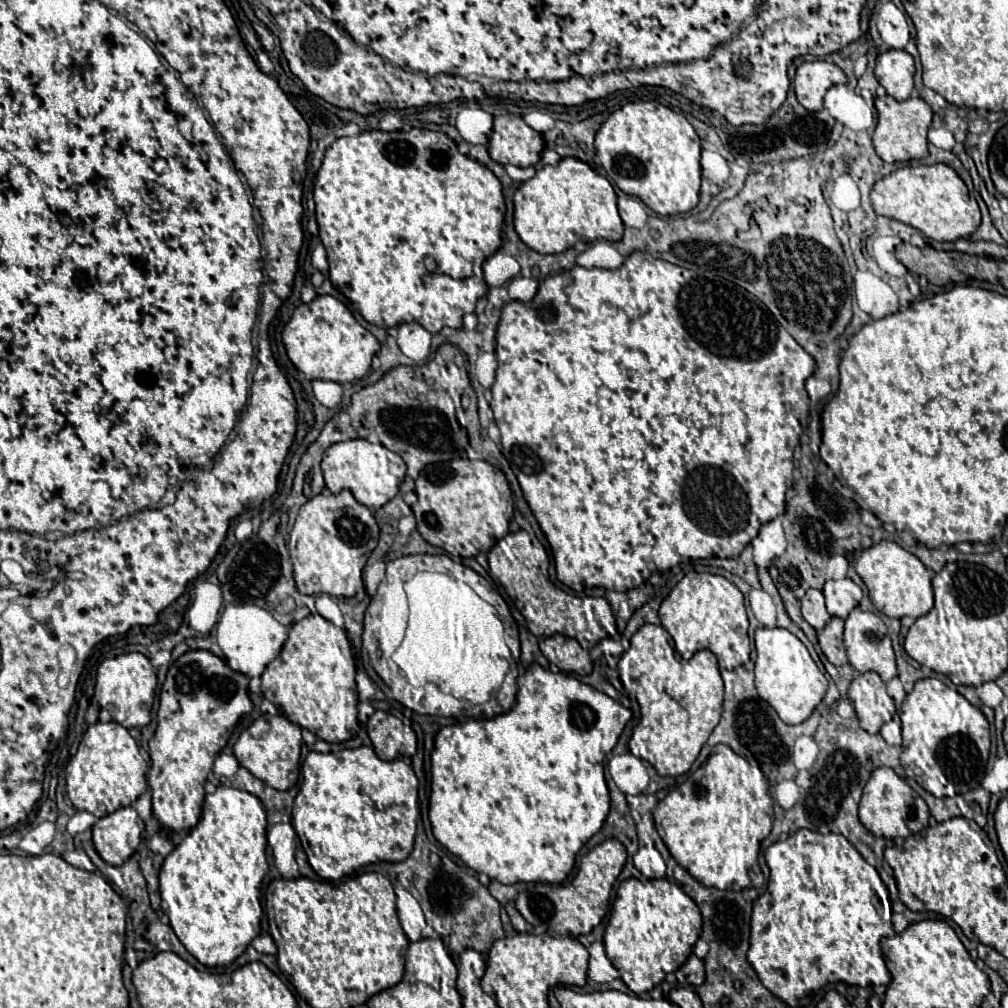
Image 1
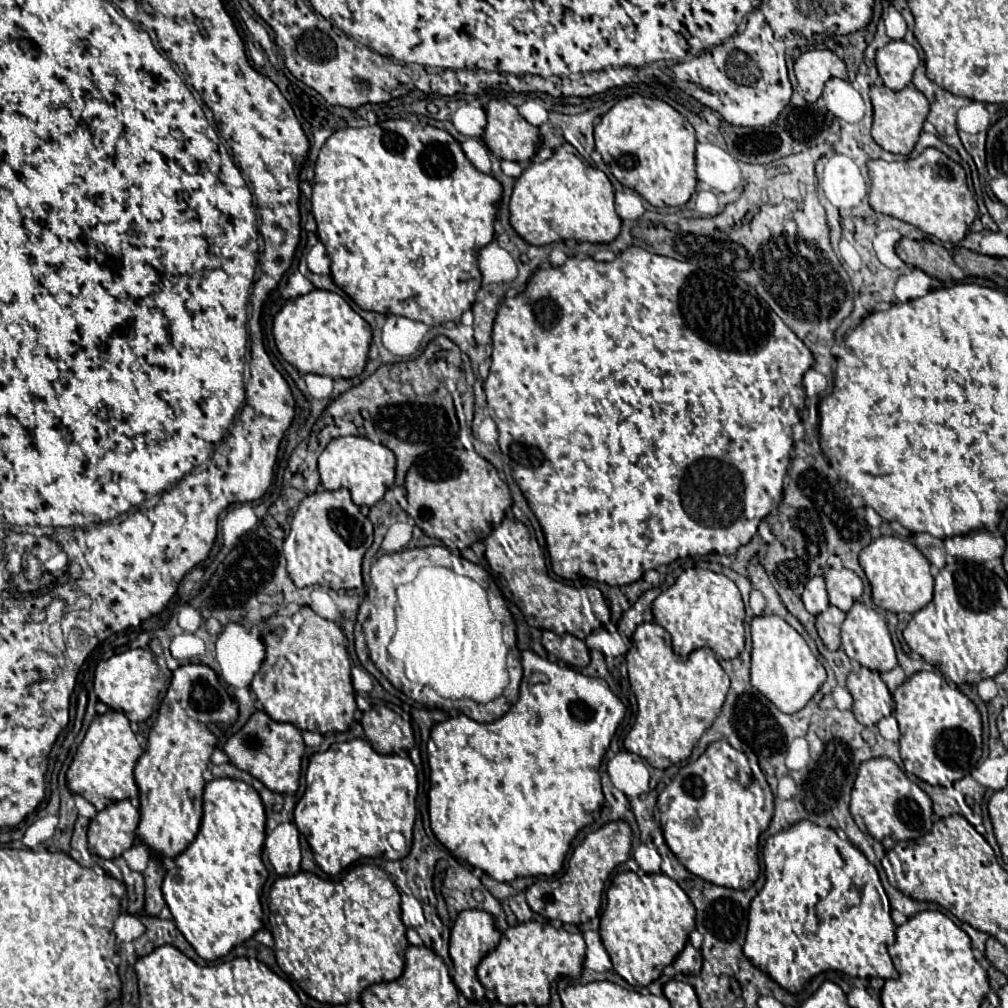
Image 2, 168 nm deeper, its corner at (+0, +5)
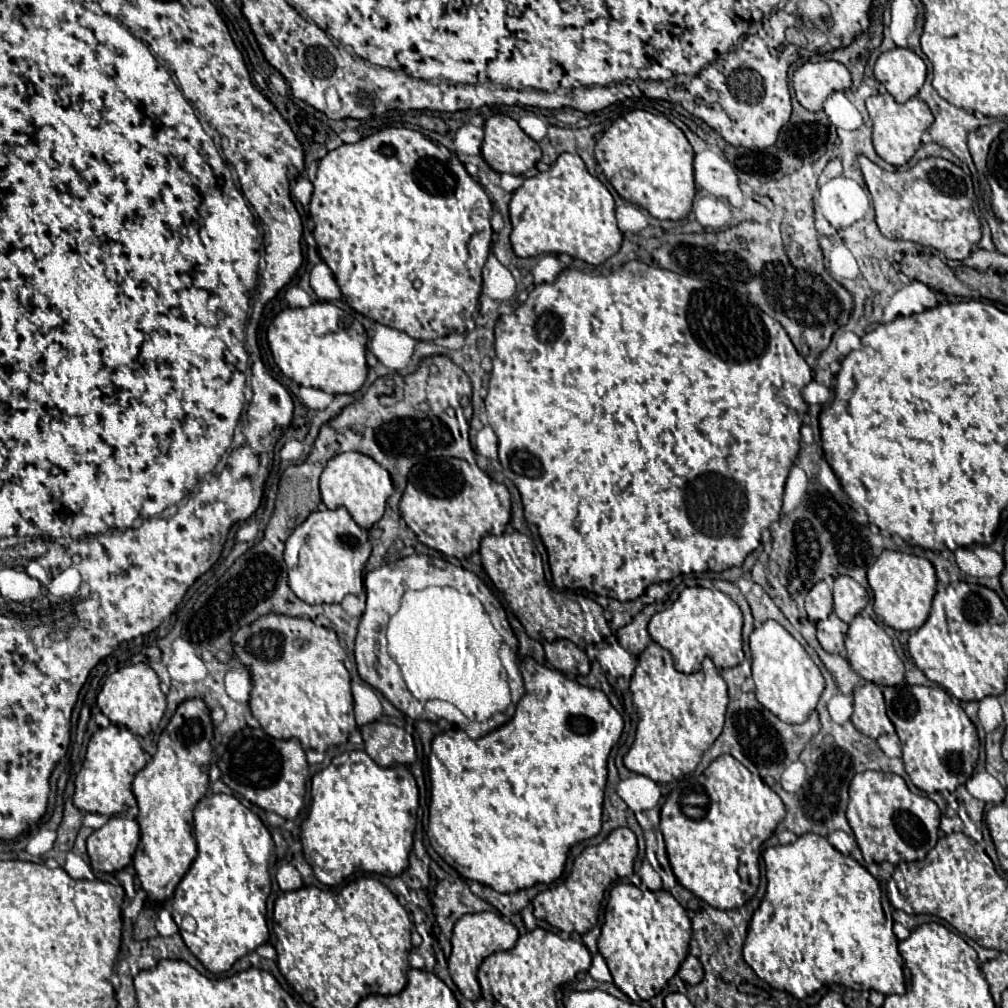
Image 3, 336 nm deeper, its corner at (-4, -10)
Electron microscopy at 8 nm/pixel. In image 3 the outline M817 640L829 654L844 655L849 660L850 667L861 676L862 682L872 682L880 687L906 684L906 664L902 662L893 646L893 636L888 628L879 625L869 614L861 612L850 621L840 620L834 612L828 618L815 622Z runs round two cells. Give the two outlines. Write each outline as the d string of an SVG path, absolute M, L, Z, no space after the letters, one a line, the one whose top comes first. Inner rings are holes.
M834 612L828 618L815 622L817 640L829 654L844 655L845 636L849 623L840 620Z
M861 612L849 623L845 636L844 656L849 660L850 667L861 676L862 682L872 682L880 687L906 684L906 664L902 662L893 646L893 636L888 628L879 625L869 614Z

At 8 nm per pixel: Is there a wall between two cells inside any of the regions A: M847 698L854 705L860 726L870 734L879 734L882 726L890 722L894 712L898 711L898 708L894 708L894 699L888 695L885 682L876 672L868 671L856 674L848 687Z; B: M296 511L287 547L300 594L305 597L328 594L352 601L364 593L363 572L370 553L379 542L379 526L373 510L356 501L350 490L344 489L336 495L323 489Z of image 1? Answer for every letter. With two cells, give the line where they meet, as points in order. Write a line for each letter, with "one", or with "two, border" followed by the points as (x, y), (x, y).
A: one
B: one

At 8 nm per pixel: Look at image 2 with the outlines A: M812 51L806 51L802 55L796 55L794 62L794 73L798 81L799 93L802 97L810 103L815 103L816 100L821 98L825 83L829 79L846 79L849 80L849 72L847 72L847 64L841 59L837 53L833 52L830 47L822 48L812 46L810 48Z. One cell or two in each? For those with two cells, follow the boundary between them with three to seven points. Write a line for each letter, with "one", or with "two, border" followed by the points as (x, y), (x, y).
A: one

